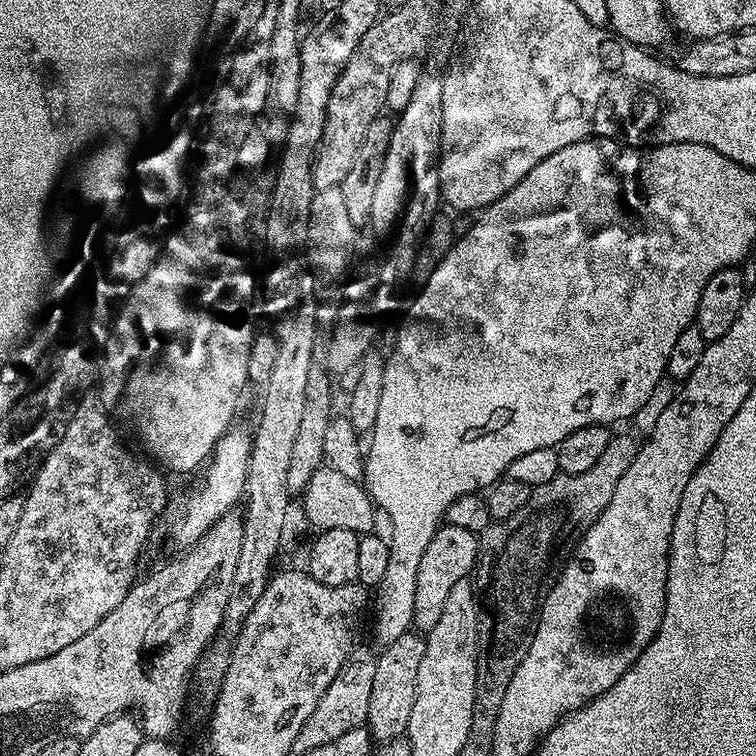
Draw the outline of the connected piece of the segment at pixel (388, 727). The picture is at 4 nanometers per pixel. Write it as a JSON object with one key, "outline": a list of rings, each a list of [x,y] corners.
{"outline":[[[410,631],[398,642],[383,645],[374,666],[374,686],[370,689],[370,710],[366,727],[373,741],[381,745],[401,739],[407,733],[410,713],[414,710],[414,694],[418,690],[418,666],[422,666],[425,637]]]}

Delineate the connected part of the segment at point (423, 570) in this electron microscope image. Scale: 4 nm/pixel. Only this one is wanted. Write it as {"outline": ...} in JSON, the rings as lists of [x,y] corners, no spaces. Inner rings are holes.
{"outline":[[[444,524],[434,534],[434,538],[430,538],[430,546],[426,546],[426,554],[422,554],[422,562],[418,566],[418,587],[414,590],[412,623],[421,633],[428,633],[438,622],[438,618],[442,618],[442,610],[446,607],[446,598],[454,582],[469,579],[478,563],[479,554],[480,541],[477,533],[462,530],[462,526]]]}

